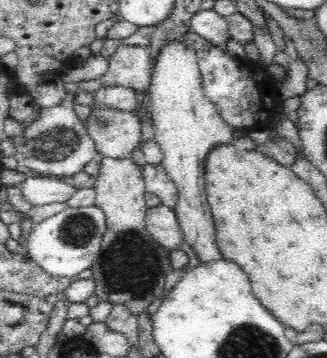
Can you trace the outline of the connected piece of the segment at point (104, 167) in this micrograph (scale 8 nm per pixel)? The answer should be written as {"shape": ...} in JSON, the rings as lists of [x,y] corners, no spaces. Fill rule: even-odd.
{"shape":[[[130,156],[103,157],[94,190],[95,204],[104,211],[106,221],[99,256],[91,266],[95,282],[94,294],[100,302],[124,303],[132,314],[138,315],[147,310],[156,298],[162,298],[166,290],[166,274],[174,269],[168,257],[170,251],[158,245],[145,227],[145,216],[149,208],[144,202],[143,171],[140,171]]]}

